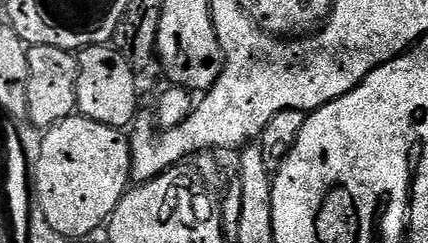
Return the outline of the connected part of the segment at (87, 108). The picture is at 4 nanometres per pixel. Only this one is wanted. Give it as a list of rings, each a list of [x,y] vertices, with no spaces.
[[[91,45],[78,53],[78,83],[76,84],[76,108],[79,116],[89,117],[98,123],[123,130],[124,125],[131,126],[138,116],[136,104],[140,93],[136,90],[137,70],[114,47]]]

